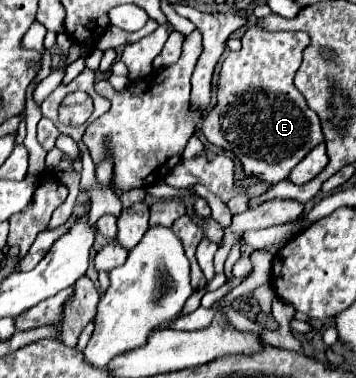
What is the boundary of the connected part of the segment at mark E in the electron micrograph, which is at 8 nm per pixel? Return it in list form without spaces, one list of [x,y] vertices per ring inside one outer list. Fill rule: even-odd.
[[[251,26],[243,38],[243,48],[239,52],[229,52],[223,60],[219,82],[217,82],[217,104],[205,114],[201,122],[201,132],[209,144],[233,152],[247,176],[259,178],[259,182],[277,184],[289,176],[289,172],[315,148],[323,142],[323,132],[319,116],[307,106],[303,94],[295,88],[293,78],[301,66],[303,50],[309,44],[309,36],[301,32],[267,32],[259,26]]]

